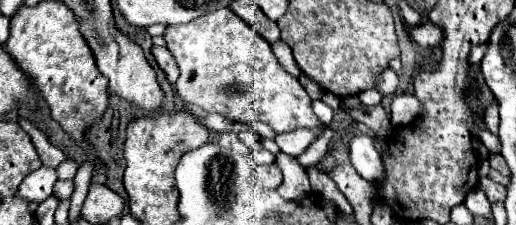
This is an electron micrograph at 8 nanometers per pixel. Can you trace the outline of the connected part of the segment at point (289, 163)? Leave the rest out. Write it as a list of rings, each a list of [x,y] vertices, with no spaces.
[[[284,152],[276,154],[276,164],[280,166],[284,180],[282,186],[278,188],[278,194],[286,200],[302,200],[306,198],[312,190],[310,190],[310,182],[308,182],[308,174],[304,170],[304,166],[300,166],[296,162],[294,156],[288,156]]]

